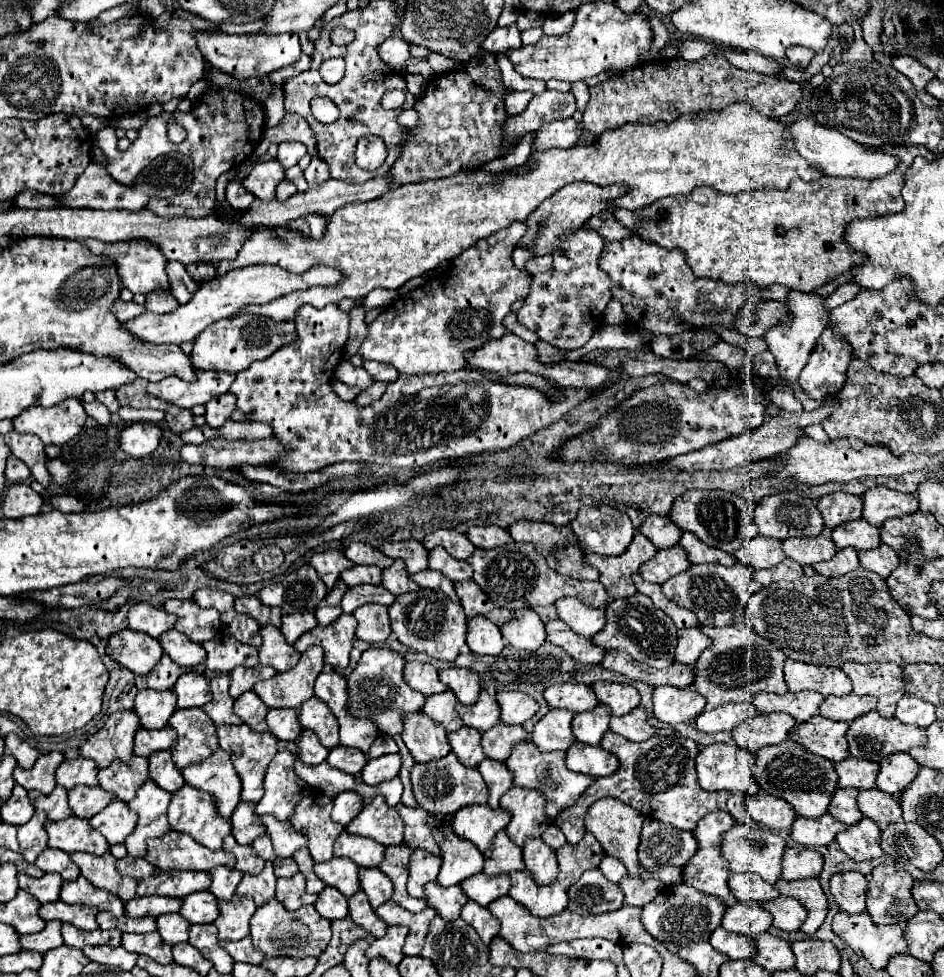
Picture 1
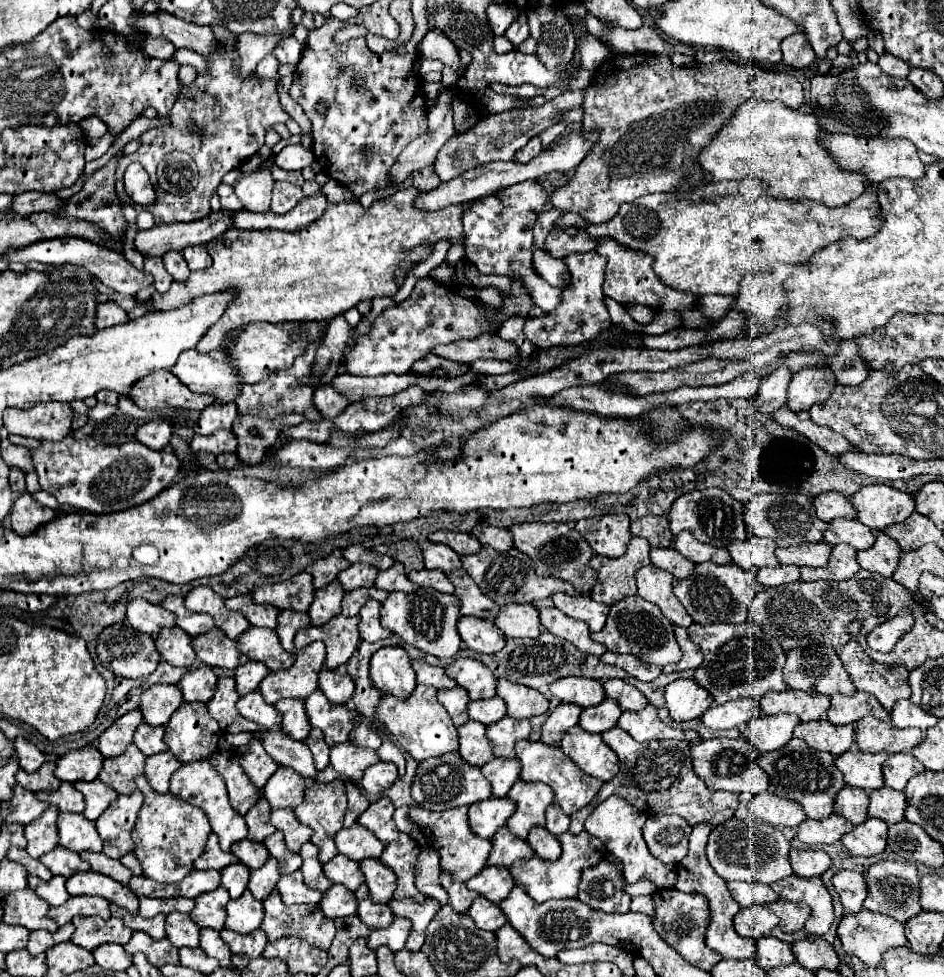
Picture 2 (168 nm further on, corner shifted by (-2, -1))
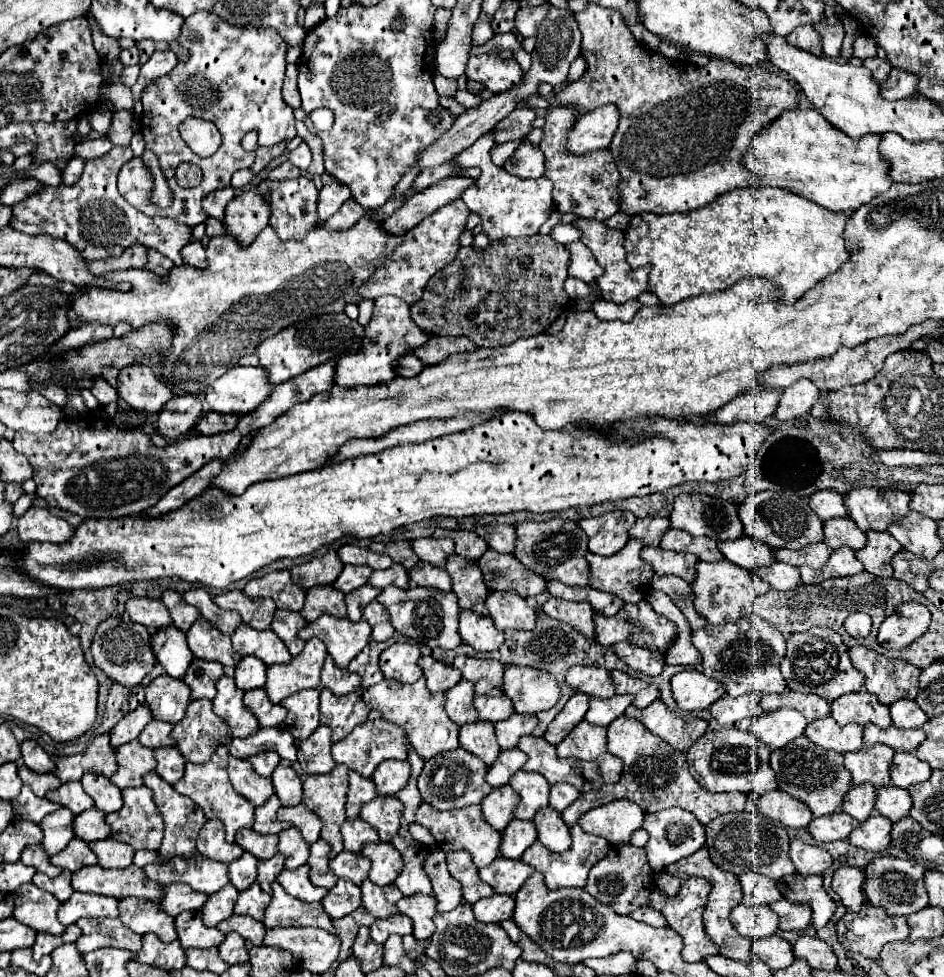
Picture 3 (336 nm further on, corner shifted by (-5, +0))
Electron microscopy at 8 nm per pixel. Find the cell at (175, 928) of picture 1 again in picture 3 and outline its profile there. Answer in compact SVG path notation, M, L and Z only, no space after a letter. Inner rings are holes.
M201 910L181 912L175 918L175 928L179 934L179 942L183 948L211 948L219 946L225 940L225 934L217 928L209 928L203 924Z

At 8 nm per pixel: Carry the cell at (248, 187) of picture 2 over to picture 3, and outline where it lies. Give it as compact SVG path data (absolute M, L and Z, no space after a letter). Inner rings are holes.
M257 188L245 190L227 204L221 224L229 238L247 248L269 224L269 204L257 196Z

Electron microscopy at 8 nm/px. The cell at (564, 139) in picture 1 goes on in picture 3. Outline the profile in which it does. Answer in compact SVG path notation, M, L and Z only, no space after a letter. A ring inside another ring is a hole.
M523 142L511 160L503 166L509 174L519 178L541 178L543 176L543 156L539 148L533 148L529 142Z

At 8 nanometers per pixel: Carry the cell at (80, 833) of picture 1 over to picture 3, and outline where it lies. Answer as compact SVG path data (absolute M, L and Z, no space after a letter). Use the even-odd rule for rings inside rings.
M89 808L85 812L81 812L75 822L73 822L73 832L77 838L85 840L85 842L93 842L93 840L101 840L101 838L109 838L111 828L105 822L105 812L97 810L97 808Z

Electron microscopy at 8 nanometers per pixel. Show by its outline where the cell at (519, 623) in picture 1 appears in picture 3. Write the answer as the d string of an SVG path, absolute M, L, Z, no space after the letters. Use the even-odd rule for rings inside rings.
M489 592L485 606L499 630L533 630L537 612L535 608L515 592Z

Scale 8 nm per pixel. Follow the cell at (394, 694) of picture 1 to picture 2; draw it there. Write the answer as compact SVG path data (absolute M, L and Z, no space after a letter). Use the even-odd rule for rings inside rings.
M382 647L370 657L370 679L382 695L408 699L416 689L416 673L402 647Z

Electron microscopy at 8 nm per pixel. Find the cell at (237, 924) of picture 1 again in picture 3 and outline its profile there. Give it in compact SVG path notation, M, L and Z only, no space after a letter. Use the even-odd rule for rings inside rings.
M255 882L251 888L239 892L239 900L235 904L235 914L249 914L251 918L263 922L265 908L269 906L271 896L261 890L261 886Z

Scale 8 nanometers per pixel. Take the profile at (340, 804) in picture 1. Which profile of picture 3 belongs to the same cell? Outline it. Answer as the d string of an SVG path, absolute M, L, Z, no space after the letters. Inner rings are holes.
M349 770L349 790L347 790L347 818L357 818L361 812L361 806L373 800L377 794L375 784L371 778L363 778L361 774Z

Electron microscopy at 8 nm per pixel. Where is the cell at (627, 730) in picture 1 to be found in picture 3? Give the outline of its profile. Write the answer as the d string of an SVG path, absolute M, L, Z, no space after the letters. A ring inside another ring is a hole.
M655 700L643 710L629 706L625 714L629 718L639 720L651 734L663 738L673 750L679 750L679 752L687 752L707 732L707 726L709 726L707 720L701 720L701 718L685 720L677 716L661 700Z

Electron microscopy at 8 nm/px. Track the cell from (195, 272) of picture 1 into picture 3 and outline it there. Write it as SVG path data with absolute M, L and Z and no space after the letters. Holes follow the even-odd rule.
M191 242L183 248L183 254L181 254L183 262L187 266L193 266L193 268L205 268L207 266L207 260L205 260L205 248L199 244L199 242Z

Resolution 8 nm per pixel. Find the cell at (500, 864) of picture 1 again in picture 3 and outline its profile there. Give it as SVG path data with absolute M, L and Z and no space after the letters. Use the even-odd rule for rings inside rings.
M513 818L511 824L503 830L501 856L503 858L521 858L521 854L537 840L535 824L531 820Z

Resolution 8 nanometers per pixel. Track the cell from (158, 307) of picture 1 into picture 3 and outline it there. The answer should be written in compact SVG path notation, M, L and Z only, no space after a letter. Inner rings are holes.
M149 248L147 250L146 269L157 276L165 276L165 272L169 272L173 268L173 262L167 256L161 256L161 252Z

